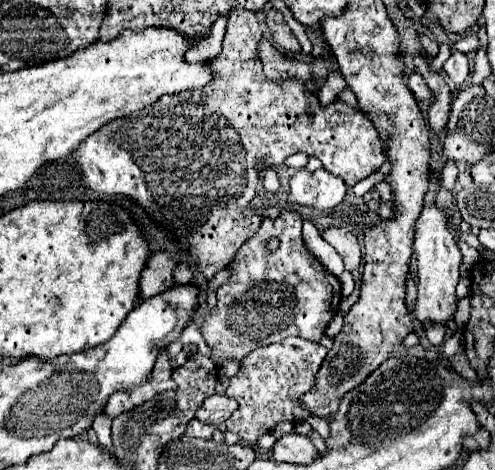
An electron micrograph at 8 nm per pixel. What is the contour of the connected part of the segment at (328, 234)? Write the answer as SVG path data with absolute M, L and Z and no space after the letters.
M326 228L320 232L320 236L330 244L334 246L334 250L342 256L344 260L344 266L346 270L356 270L362 262L362 252L360 252L360 244L358 244L358 238L348 232L346 228Z

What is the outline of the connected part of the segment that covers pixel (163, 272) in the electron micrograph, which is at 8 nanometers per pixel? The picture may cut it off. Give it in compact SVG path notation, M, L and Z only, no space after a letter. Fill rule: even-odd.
M156 252L148 256L148 264L140 274L140 298L152 298L168 290L172 282L172 270L178 262L172 260L166 252Z

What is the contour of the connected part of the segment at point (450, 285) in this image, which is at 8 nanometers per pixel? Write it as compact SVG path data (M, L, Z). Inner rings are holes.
M424 206L416 224L414 250L418 254L418 298L414 304L414 318L424 324L448 324L456 314L456 284L460 280L458 266L462 254L454 240L454 226L444 218L438 206Z

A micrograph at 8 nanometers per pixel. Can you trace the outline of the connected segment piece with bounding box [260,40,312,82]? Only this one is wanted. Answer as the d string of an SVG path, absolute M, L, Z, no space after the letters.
M260 40L260 58L264 62L264 74L276 82L284 82L288 78L308 82L312 78L312 68L306 60L284 56L268 40Z

